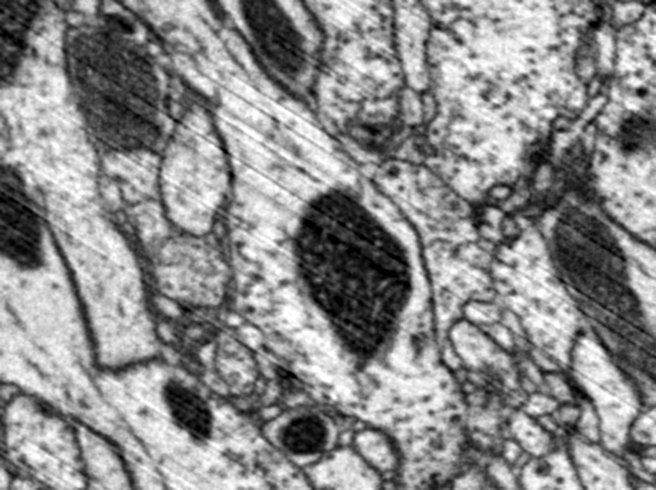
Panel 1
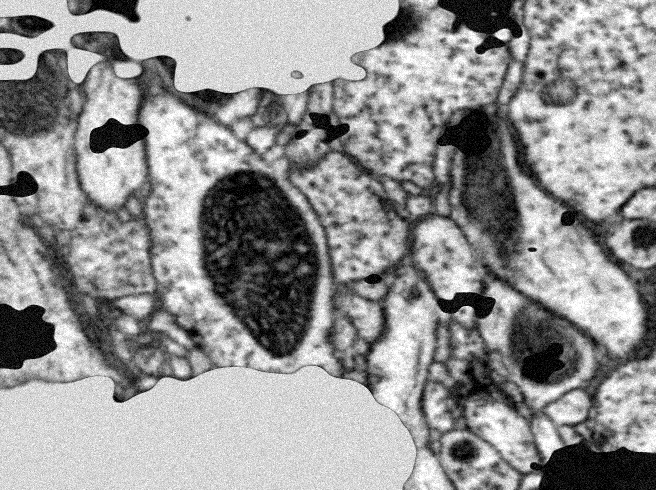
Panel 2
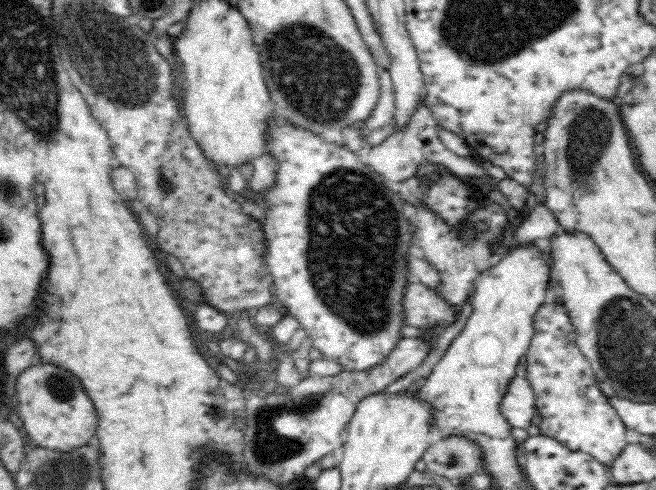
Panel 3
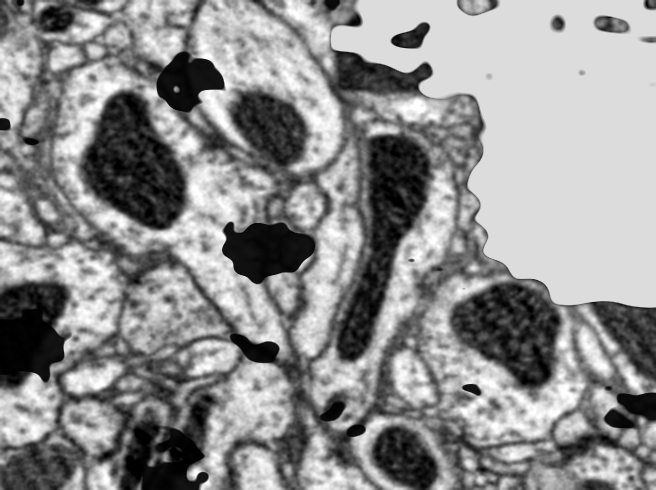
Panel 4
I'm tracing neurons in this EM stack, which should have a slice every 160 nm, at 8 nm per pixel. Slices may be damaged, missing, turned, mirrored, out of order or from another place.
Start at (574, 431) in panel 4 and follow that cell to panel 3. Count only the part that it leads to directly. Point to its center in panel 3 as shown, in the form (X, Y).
(650, 418)

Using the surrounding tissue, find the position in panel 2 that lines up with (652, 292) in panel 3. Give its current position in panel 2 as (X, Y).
(553, 285)

